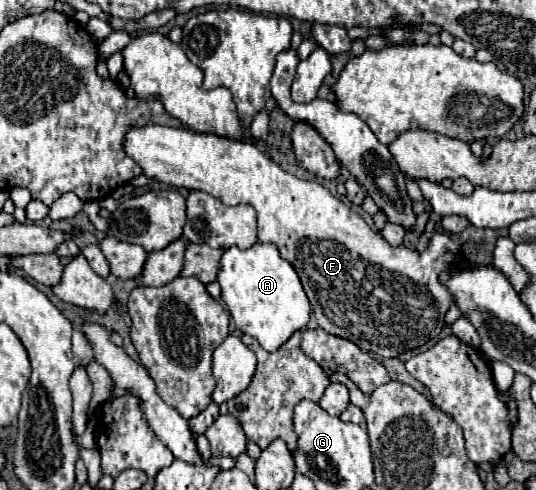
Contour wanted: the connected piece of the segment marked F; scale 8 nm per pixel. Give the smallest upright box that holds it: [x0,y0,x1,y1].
[124,125,464,357]

